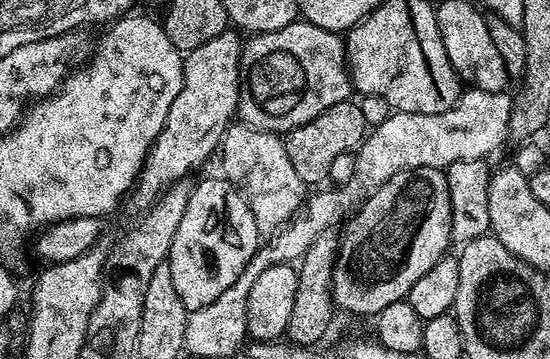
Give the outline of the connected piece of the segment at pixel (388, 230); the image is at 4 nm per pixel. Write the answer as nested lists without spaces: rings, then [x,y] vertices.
[[[416,168],[394,174],[355,209],[352,217],[348,229],[340,236],[340,249],[332,271],[332,302],[339,311],[341,308],[356,316],[375,318],[390,302],[405,299],[410,286],[414,286],[434,262],[449,255],[452,244],[450,190],[447,175],[439,168]]]

